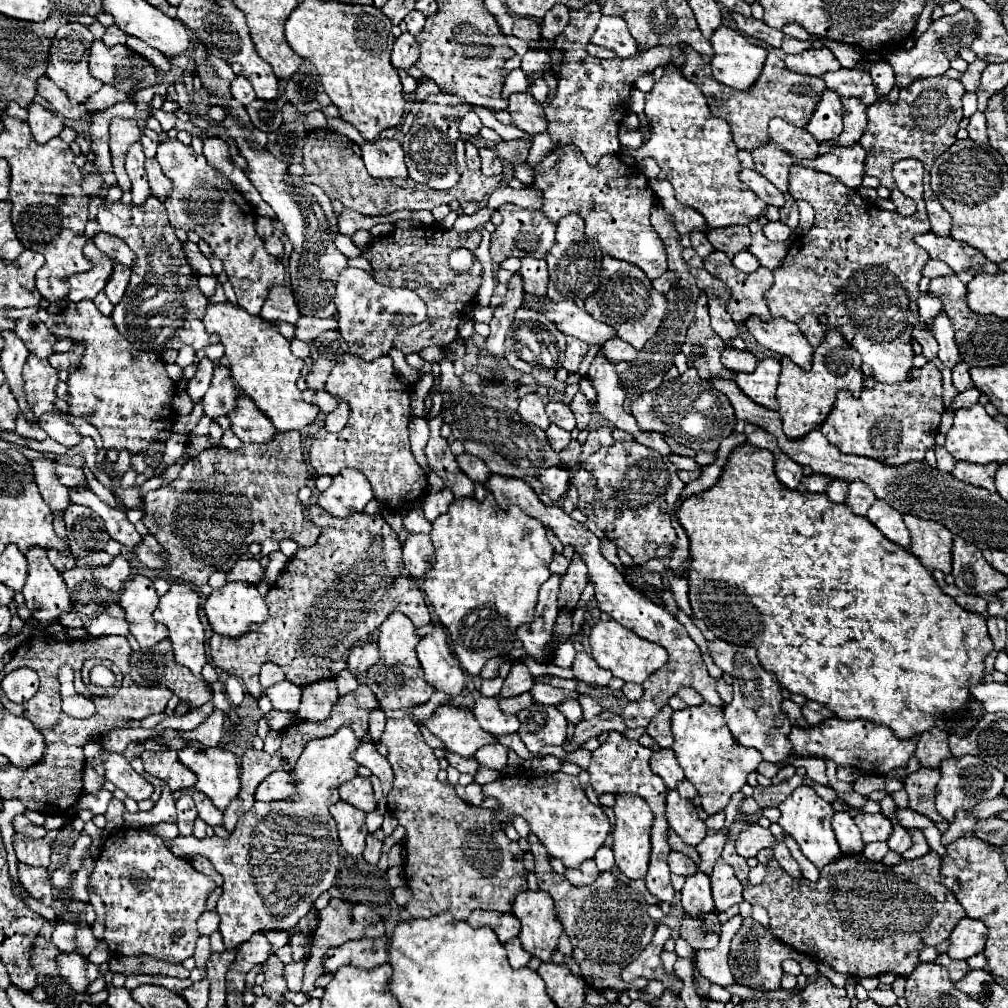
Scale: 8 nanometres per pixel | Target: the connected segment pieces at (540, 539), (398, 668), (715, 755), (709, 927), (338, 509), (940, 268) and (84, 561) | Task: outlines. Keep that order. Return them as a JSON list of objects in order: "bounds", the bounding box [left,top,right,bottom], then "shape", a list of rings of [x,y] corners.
[{"bounds":[423,500,553,674],"shape":[[[453,500],[453,504],[449,506],[449,512],[447,514],[441,514],[433,520],[433,530],[431,530],[431,540],[433,540],[433,546],[435,546],[435,564],[433,568],[427,572],[427,578],[423,582],[423,590],[429,598],[429,604],[435,608],[435,616],[439,618],[439,622],[449,630],[449,636],[453,640],[453,650],[455,650],[455,656],[459,658],[461,666],[471,674],[479,674],[481,668],[485,666],[485,662],[489,658],[495,658],[495,656],[503,656],[507,652],[513,650],[513,642],[517,640],[517,628],[521,624],[527,624],[527,622],[533,622],[533,612],[535,612],[535,606],[537,606],[537,592],[539,592],[539,586],[551,578],[551,572],[549,572],[549,564],[553,560],[553,546],[549,544],[547,540],[547,530],[543,528],[543,524],[539,520],[531,520],[525,512],[521,512],[521,508],[511,508],[509,512],[493,512],[491,510],[491,500],[487,502],[477,502],[477,500]]]},{"bounds":[367,610,433,710],"shape":[[[399,610],[391,612],[387,616],[387,620],[379,626],[377,644],[379,644],[380,662],[369,670],[367,684],[375,692],[383,710],[387,710],[387,708],[389,710],[401,710],[401,708],[419,706],[431,698],[433,686],[425,680],[425,676],[421,672],[421,664],[419,664],[417,654],[415,654],[417,642],[419,642],[419,636],[415,634],[413,622],[409,618],[405,618]]]},{"bounds":[671,704,763,814],"shape":[[[701,704],[673,712],[671,732],[675,736],[671,750],[675,752],[685,778],[697,788],[701,796],[701,808],[707,814],[717,814],[725,810],[731,796],[739,792],[741,786],[747,782],[747,774],[753,772],[763,760],[761,752],[757,752],[755,748],[743,748],[741,744],[737,744],[723,720],[723,708]]]},{"bounds":[679,912,719,948],"shape":[[[717,912],[709,914],[707,920],[697,920],[691,916],[683,916],[681,918],[681,928],[679,928],[679,936],[685,936],[685,940],[695,948],[715,948],[719,944],[719,920],[717,920]]]},{"bounds":[317,470,373,518],"shape":[[[341,470],[333,476],[333,484],[319,496],[317,504],[331,516],[347,518],[353,512],[361,512],[373,498],[371,484],[361,472]]]},{"bounds":[923,260,953,278],"shape":[[[929,260],[929,262],[925,264],[925,268],[923,268],[923,276],[927,276],[927,278],[949,276],[949,274],[953,274],[953,270],[951,270],[947,264],[941,264],[941,262],[937,262],[937,260]]]},{"bounds":[77,552,113,568],"shape":[[[91,552],[89,556],[83,556],[81,560],[77,560],[77,566],[89,566],[89,568],[97,568],[97,566],[105,566],[113,560],[113,556],[109,556],[107,552]]]}]

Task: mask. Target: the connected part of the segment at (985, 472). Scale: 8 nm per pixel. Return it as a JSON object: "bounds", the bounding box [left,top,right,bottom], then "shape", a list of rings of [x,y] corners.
{"bounds":[953,462,999,492],"shape":[[[957,462],[955,470],[953,470],[953,476],[957,480],[963,480],[963,482],[969,482],[973,486],[995,492],[995,472],[997,472],[997,468],[999,468],[997,462],[985,464],[985,466],[971,464],[971,462]]]}

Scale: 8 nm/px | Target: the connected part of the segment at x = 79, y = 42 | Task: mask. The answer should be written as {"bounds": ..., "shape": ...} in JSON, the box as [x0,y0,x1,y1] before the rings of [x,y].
{"bounds":[47,24,103,104],"shape":[[[65,24],[57,30],[57,36],[61,36],[61,40],[51,42],[47,78],[53,80],[69,96],[71,104],[81,104],[103,86],[101,80],[89,74],[89,48],[93,44],[93,34],[83,24]]]}

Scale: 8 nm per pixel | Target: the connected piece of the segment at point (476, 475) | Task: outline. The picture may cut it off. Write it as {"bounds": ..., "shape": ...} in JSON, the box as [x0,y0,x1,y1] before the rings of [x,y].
{"bounds":[455,454,489,482],"shape":[[[461,454],[455,458],[459,468],[463,470],[465,476],[469,476],[473,482],[483,482],[489,478],[489,468],[485,466],[483,460],[475,458],[475,456],[469,456],[469,454]]]}

